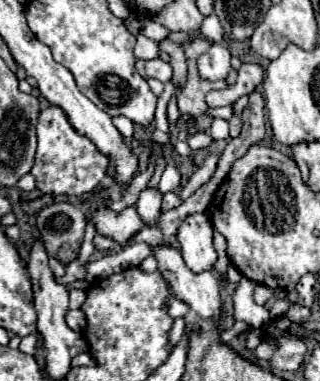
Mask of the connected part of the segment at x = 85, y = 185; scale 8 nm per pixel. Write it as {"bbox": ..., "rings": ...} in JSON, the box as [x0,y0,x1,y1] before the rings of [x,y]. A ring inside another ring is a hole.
{"bbox":[31,107,109,195],"rings":[[[47,107],[41,111],[37,121],[37,155],[31,175],[35,177],[35,185],[43,193],[51,195],[83,195],[93,191],[107,173],[109,159],[101,155],[95,145],[73,131],[65,113],[59,107]]]}

